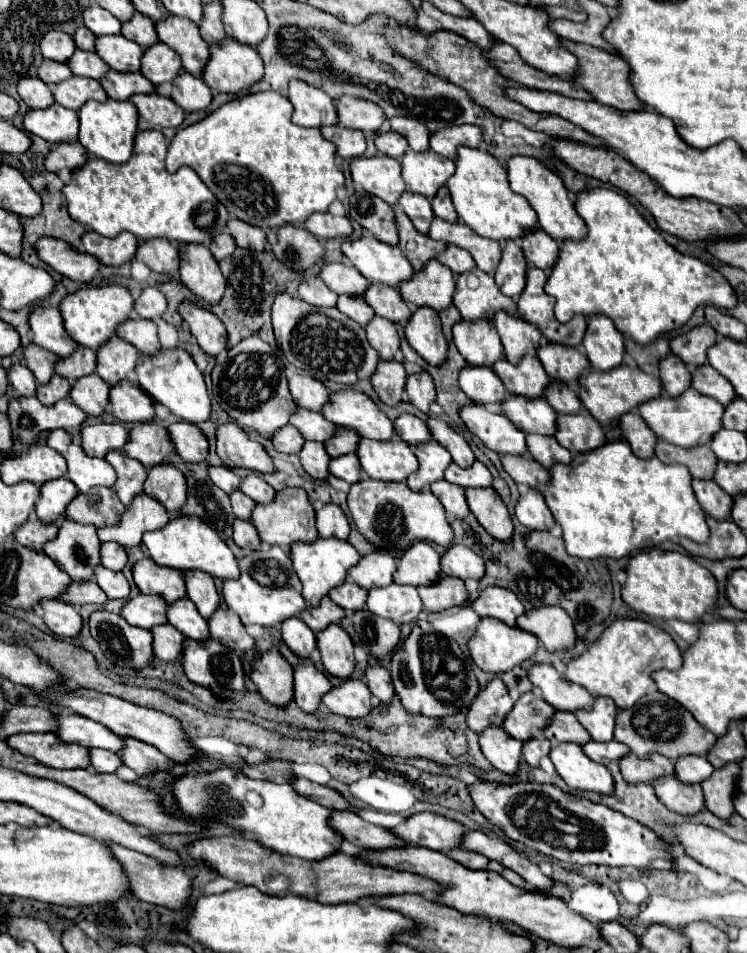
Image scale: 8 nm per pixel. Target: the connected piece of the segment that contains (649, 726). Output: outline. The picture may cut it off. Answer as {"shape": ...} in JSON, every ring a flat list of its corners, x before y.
{"shape":[[651,690,633,708,617,712,615,740,627,744,631,752,639,758,645,758,649,754,661,754,669,760,677,760,683,756,707,756,717,742,717,738,711,732,707,732,691,716,691,712,687,712,679,702,671,700,659,690]]}

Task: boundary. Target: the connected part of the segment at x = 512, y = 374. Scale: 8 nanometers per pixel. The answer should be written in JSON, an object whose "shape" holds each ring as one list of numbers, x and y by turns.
{"shape":[[535,354,523,356,519,366,513,366,509,362,497,362,493,364,493,370,511,394,525,398,543,398,551,382]]}

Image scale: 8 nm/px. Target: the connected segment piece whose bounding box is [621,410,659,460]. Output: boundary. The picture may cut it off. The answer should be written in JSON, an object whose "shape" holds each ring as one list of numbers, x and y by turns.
{"shape":[[629,412,621,420,623,426,623,436,629,442,631,450,639,458,653,458,655,456,655,446,657,446,657,436,655,432,647,426,647,422,639,416,639,412]]}

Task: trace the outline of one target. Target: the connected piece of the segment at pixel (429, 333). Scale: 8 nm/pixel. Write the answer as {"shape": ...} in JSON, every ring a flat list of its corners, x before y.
{"shape":[[417,308,405,326,405,336,411,348,431,366,441,366,447,360,447,340,441,330,439,314,433,308]]}

